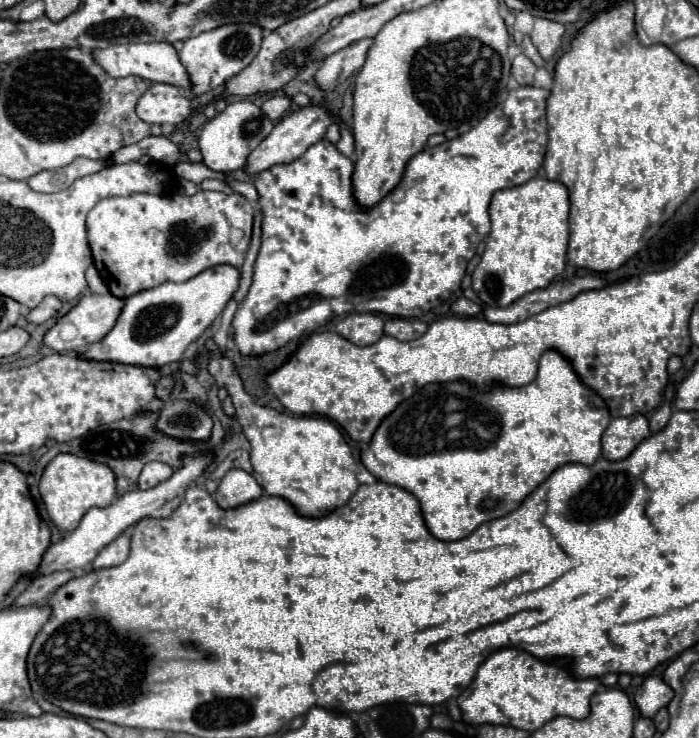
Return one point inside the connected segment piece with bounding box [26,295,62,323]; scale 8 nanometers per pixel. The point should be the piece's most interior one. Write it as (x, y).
(50, 306)

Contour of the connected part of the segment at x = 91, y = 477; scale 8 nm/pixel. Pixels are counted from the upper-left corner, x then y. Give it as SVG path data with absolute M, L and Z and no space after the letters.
M60 453L44 469L40 479L40 495L54 525L62 531L72 531L78 527L88 509L108 507L112 503L116 495L116 475L106 463L96 463L88 457L78 457L72 453Z

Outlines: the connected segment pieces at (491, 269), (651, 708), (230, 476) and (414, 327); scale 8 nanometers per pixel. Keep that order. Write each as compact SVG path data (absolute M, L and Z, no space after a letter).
M534 177L522 185L496 191L490 203L492 229L482 261L472 273L472 289L488 307L506 307L522 295L548 287L566 267L568 189L560 181Z
M646 677L642 687L636 691L634 701L640 709L640 713L648 719L652 719L662 707L670 703L674 697L674 691L660 679L660 677Z
M230 469L222 477L222 481L214 493L214 499L222 509L232 509L232 507L244 505L248 501L254 501L258 497L262 497L262 487L254 479L254 475L250 475L242 469Z
M392 317L384 323L384 333L398 339L398 341L412 341L418 339L420 335L424 335L424 331L428 329L426 323L422 323L420 319L400 319L400 317Z

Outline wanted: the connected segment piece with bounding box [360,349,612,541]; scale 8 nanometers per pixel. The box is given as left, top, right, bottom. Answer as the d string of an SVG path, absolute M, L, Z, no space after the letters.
M548 349L540 357L536 379L524 387L488 385L486 391L464 379L424 385L424 391L416 391L382 419L360 459L376 479L398 485L420 501L424 523L436 539L458 541L478 525L514 511L560 465L592 465L600 457L600 435L610 419L604 399L582 383L560 351Z

